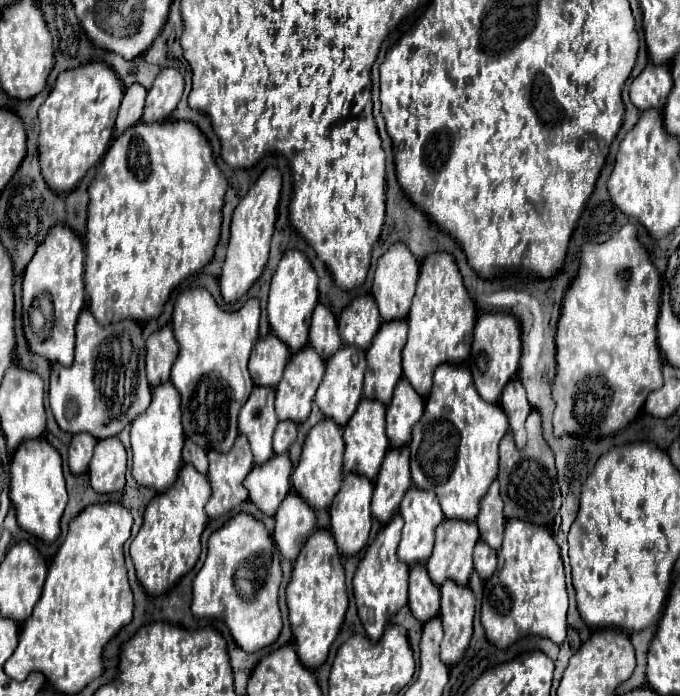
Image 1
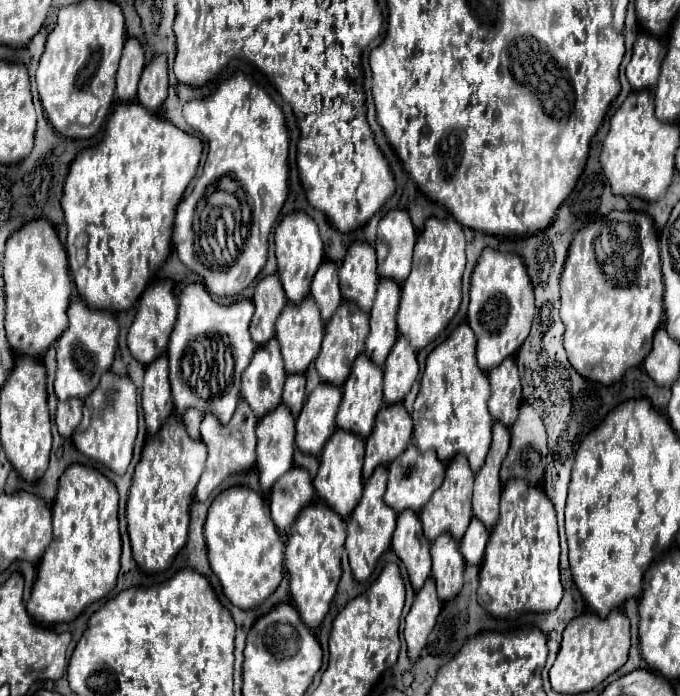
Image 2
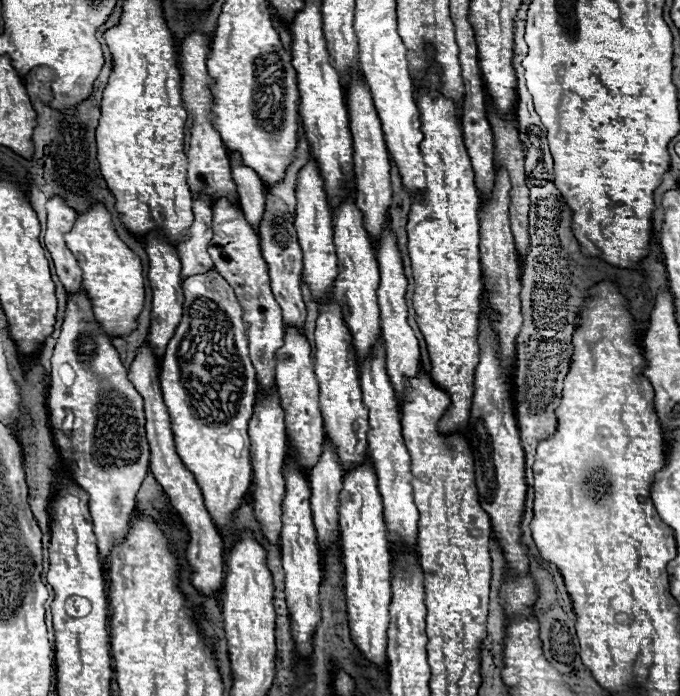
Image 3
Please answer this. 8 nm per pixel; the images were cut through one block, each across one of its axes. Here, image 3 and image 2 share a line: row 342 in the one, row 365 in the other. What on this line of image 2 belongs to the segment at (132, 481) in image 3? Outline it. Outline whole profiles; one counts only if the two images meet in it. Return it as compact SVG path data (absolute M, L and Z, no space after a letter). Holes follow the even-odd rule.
M72 302L68 308L70 326L56 342L56 380L54 392L58 400L90 396L98 384L100 376L110 370L114 354L118 348L120 326L110 310L90 310L84 302Z

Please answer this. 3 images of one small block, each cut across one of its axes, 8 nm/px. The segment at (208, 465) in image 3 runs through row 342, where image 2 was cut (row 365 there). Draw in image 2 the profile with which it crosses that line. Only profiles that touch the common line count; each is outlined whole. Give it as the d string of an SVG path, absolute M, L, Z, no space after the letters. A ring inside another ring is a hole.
M188 284L178 296L178 320L168 342L170 386L176 412L182 416L188 408L212 412L222 424L228 424L240 400L240 376L252 360L256 344L250 338L248 324L254 314L250 300L222 306L212 300L202 284Z

